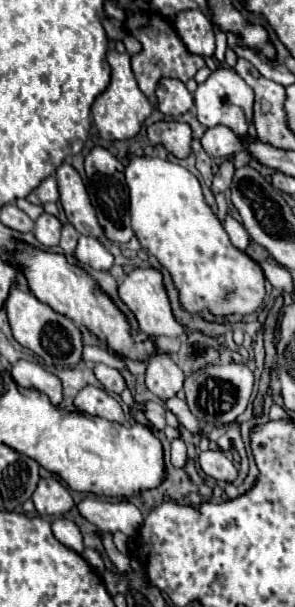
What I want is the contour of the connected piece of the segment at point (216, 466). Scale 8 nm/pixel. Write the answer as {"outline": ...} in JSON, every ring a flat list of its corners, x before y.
{"outline":[[205,451,199,455,199,465,203,469,203,473,215,481,225,481,225,483,233,483,237,479,237,467,233,465,233,461,229,461,225,457,223,451]]}

